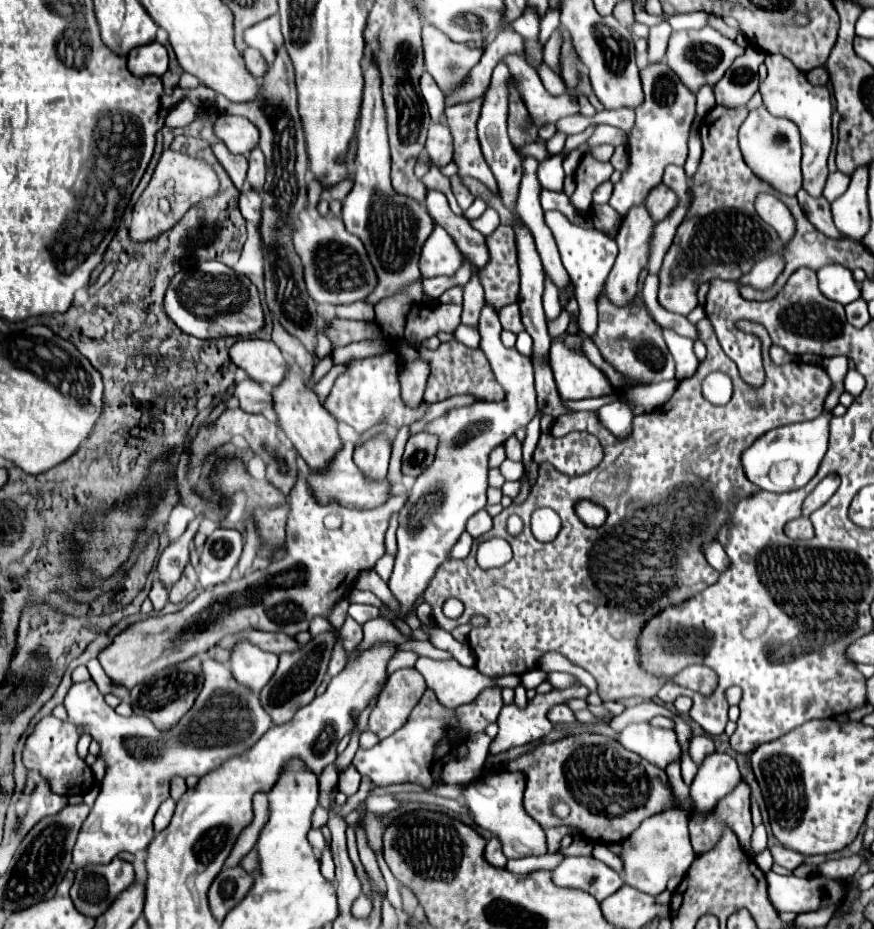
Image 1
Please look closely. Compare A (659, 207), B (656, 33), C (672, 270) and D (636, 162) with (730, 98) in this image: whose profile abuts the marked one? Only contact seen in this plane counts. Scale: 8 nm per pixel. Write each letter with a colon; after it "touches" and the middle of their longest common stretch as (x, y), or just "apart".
A: apart
B: apart
C: touches (730, 108)
D: apart

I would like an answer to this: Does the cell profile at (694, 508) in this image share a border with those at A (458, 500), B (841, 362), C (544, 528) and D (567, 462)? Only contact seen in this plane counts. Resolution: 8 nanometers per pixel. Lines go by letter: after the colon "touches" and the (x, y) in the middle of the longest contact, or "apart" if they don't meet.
A: touches (433, 575)
B: touches (831, 385)
C: touches (559, 529)
D: touches (567, 435)

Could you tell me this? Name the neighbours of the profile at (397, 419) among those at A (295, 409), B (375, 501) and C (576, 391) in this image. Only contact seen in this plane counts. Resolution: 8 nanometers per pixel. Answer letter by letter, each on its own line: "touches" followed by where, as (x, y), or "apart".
A: touches (330, 412)
B: touches (375, 425)
C: apart

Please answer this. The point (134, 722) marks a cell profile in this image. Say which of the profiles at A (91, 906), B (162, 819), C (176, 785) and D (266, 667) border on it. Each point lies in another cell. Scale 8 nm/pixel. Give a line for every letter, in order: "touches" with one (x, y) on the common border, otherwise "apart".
A: touches (96, 863)
B: touches (156, 812)
C: touches (170, 780)
D: touches (241, 684)

